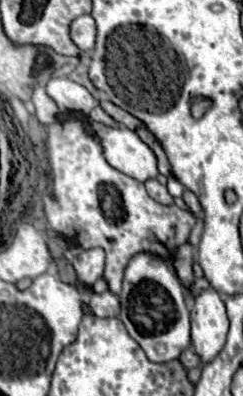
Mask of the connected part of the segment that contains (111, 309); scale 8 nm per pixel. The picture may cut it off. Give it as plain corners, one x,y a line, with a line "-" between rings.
107,290
107,292
103,292
103,294
91,294
89,306
91,306
91,310
93,310
97,316
101,316
101,318
119,316
119,296
113,294
111,290

